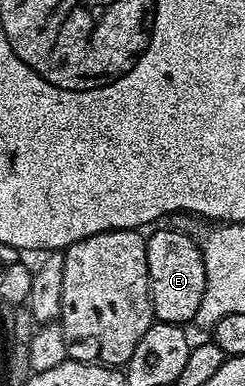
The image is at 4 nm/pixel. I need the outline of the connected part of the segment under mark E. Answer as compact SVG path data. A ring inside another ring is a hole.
M157 229L148 234L147 275L149 276L149 298L153 304L153 315L157 321L166 321L172 325L184 326L185 321L192 322L199 311L199 303L203 303L203 287L207 283L207 271L203 267L201 246L192 236L180 233L177 229Z

